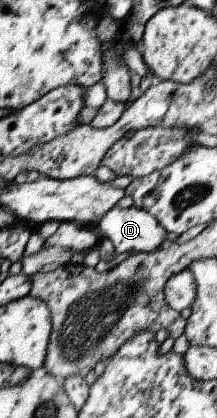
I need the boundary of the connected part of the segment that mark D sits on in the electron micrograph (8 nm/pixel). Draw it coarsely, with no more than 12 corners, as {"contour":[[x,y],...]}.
{"contour":[[112,207],[96,224],[118,254],[152,254],[166,230],[147,210]]}

